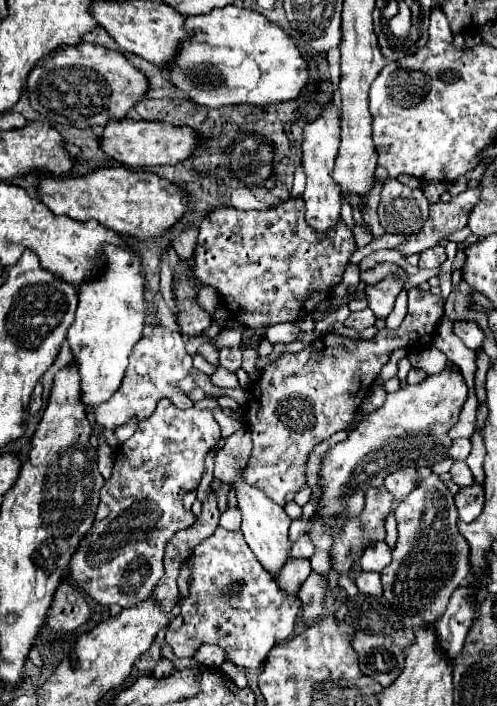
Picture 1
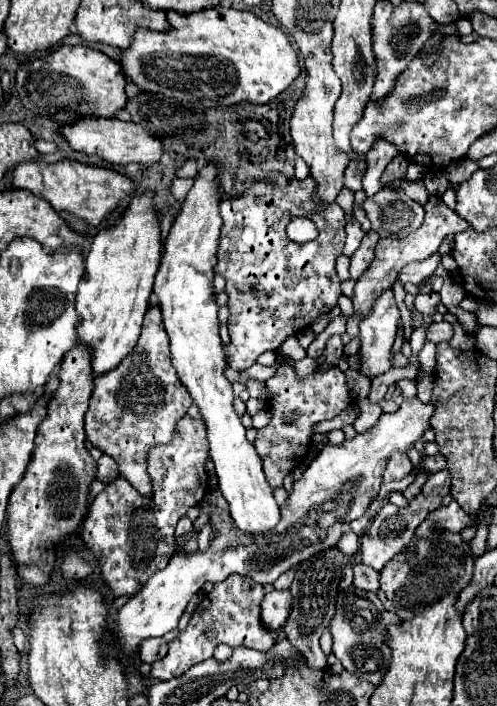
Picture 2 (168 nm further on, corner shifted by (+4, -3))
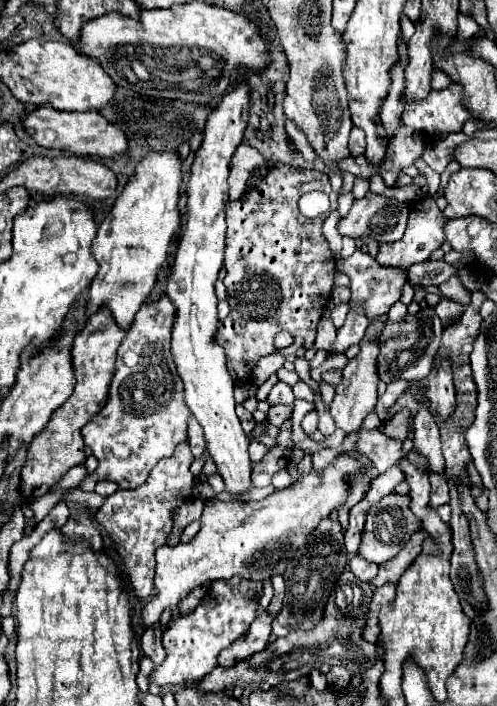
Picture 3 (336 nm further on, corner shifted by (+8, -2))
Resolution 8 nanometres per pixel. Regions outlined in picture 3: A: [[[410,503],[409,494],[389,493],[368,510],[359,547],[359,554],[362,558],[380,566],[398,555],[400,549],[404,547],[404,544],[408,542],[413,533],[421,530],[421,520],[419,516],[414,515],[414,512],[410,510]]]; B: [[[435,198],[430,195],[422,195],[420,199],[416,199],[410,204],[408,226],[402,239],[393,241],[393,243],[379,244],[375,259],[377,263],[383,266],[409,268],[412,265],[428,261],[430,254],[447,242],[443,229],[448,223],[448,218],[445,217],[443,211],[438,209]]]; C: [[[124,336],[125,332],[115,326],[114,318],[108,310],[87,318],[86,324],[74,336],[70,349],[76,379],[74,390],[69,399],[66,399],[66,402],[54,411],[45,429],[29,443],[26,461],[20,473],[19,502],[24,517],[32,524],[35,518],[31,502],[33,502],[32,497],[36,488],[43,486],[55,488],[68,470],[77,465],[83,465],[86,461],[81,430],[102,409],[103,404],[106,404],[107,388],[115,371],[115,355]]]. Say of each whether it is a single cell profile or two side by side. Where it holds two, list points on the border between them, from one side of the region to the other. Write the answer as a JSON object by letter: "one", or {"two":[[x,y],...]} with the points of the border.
{"A":"one","B":"one","C":"one"}

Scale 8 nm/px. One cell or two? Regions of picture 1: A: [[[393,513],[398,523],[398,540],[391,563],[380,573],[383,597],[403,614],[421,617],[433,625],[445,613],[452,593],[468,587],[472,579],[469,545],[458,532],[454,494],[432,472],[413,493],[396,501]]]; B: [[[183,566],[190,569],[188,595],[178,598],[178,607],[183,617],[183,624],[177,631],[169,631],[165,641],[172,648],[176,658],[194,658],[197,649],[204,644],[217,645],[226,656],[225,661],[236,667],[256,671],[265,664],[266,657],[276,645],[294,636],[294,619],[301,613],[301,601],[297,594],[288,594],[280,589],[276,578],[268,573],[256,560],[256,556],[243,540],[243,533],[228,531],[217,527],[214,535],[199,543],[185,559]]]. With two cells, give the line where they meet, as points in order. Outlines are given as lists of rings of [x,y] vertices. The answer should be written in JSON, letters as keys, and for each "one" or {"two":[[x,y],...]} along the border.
{"A":"one","B":"one"}

